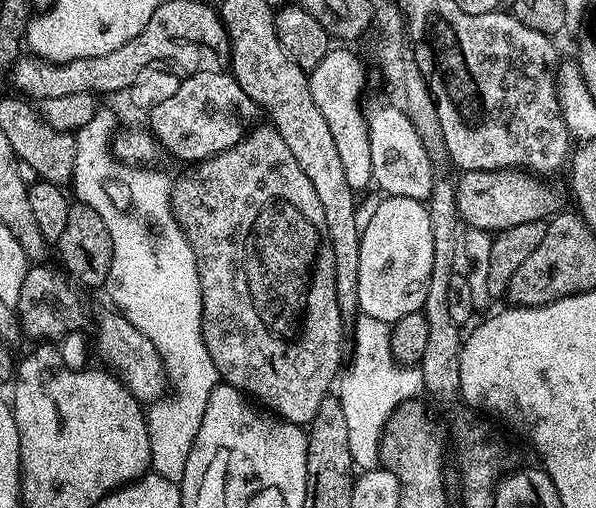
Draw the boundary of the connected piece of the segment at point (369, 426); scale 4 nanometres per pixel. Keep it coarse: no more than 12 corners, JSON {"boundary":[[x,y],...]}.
{"boundary":[[359,313],[338,382],[355,467],[379,465],[395,409],[425,387],[391,325]]}

